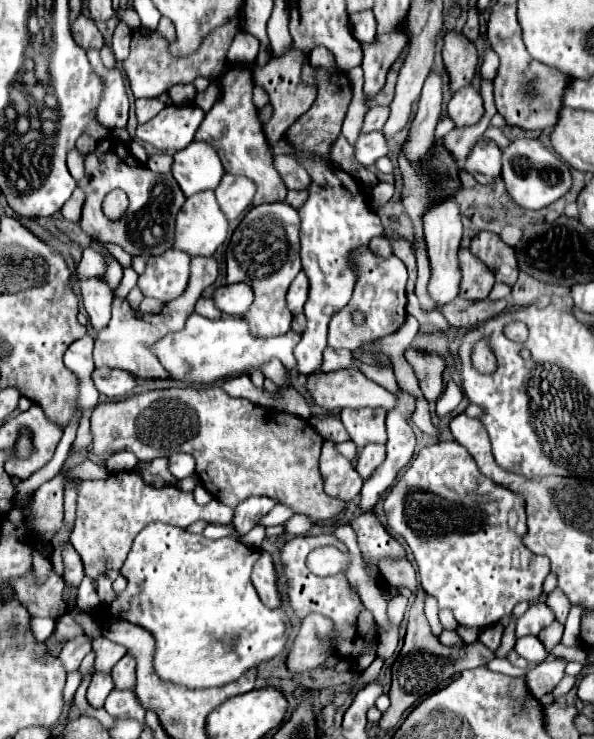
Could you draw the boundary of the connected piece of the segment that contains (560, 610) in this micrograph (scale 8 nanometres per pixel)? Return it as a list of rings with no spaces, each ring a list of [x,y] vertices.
[[[555,588],[553,592],[547,594],[547,606],[555,612],[555,616],[557,616],[559,622],[565,622],[571,604],[569,604],[567,596],[563,596],[563,592],[559,592],[559,588]]]

